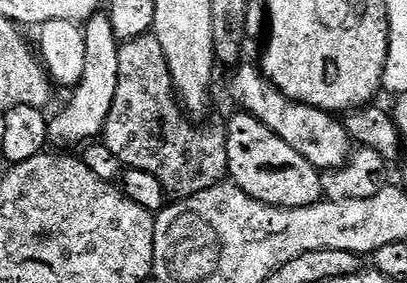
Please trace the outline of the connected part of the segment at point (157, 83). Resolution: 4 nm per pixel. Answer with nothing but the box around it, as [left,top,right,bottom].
[103,34,229,198]

